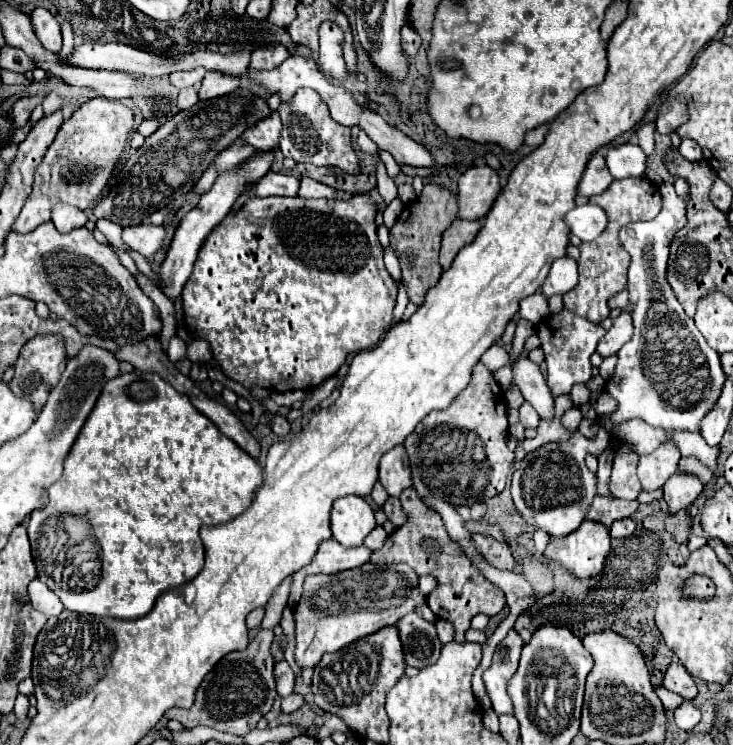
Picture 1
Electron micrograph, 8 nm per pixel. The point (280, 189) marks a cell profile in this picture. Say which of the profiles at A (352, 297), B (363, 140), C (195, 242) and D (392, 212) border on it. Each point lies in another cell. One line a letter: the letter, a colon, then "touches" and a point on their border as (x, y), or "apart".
A: touches (275, 195)
B: apart
C: touches (262, 176)
D: apart

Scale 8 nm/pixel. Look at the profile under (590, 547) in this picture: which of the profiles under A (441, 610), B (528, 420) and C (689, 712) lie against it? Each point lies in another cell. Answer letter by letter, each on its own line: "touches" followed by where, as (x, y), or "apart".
A: apart
B: apart
C: apart

